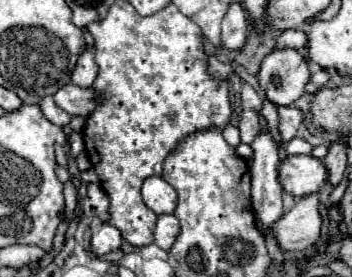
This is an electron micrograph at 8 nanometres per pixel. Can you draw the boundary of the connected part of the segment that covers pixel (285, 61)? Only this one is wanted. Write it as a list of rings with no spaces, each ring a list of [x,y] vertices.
[[[273,49],[261,63],[259,83],[267,97],[281,105],[293,105],[309,83],[309,63],[297,49]]]

